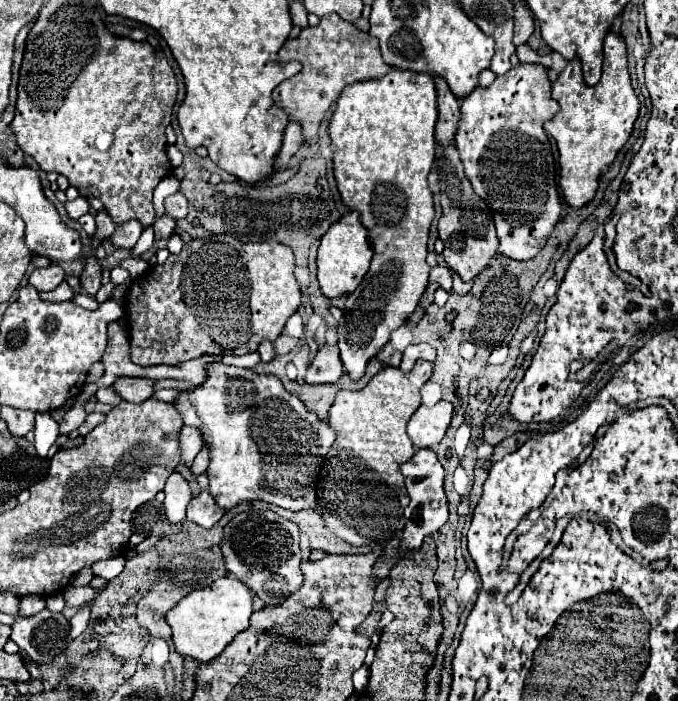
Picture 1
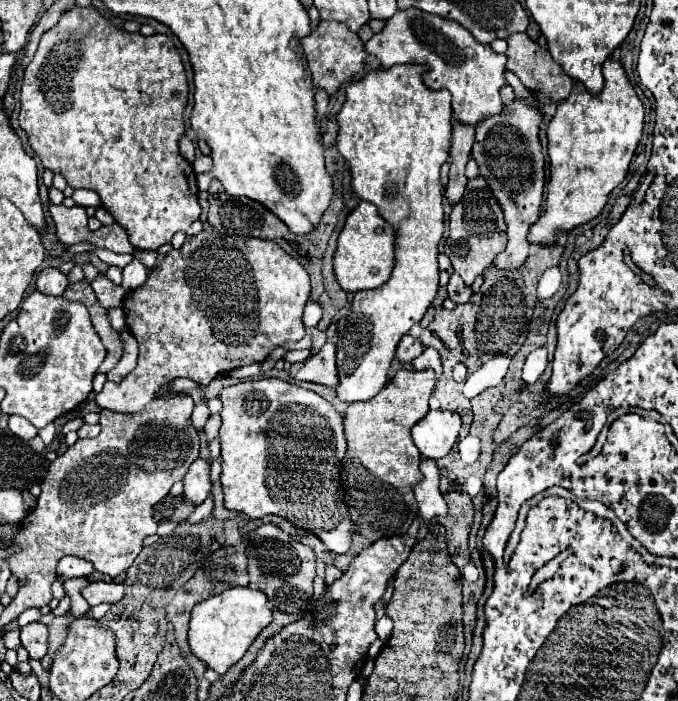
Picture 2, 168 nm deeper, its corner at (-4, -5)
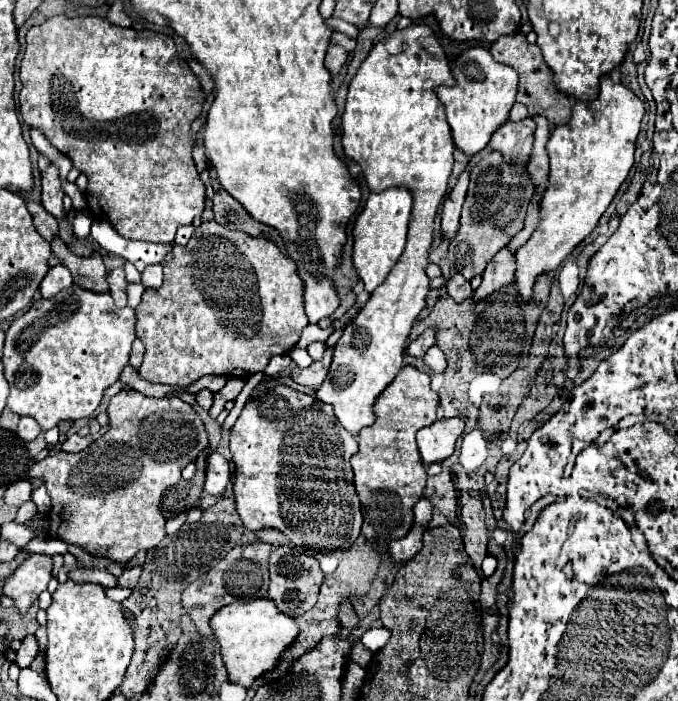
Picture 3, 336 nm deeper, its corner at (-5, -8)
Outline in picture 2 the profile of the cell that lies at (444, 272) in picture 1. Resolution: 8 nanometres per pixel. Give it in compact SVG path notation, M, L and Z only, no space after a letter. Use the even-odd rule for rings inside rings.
M452 273L450 275L450 283L448 283L448 297L454 301L454 303L468 303L470 295L472 295L472 289L460 279L460 275Z

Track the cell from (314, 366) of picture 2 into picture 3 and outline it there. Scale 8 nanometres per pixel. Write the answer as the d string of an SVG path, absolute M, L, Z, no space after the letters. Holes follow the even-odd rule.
M327 348L327 350L325 350L325 356L323 356L319 362L313 362L313 364L307 366L307 368L295 368L295 370L291 372L291 378L293 378L297 384L303 384L303 386L309 386L309 388L317 390L317 386L321 386L323 380L327 378L327 374L329 374L331 358L333 358L333 348Z

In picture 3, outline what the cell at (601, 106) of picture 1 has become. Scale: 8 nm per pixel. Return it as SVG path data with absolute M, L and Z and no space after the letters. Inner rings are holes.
M609 76L601 78L601 90L593 102L577 102L567 124L555 126L547 154L551 160L549 188L541 202L541 222L533 236L515 252L515 282L525 300L541 272L555 270L571 250L585 240L615 198L635 162L635 140L645 114L643 102Z

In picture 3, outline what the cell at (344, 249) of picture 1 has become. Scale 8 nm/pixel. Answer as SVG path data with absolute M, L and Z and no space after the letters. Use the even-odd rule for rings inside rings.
M393 188L379 194L371 194L355 220L353 226L353 268L367 292L373 292L377 286L385 282L397 258L405 250L407 242L407 222L411 212L411 194L405 188Z

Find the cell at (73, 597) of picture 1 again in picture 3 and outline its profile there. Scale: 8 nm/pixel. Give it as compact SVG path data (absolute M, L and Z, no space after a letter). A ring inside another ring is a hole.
M135 566L135 568L127 568L123 570L123 574L119 576L117 580L117 586L119 588L135 588L137 586L137 580L139 580L139 574L141 574L141 566Z

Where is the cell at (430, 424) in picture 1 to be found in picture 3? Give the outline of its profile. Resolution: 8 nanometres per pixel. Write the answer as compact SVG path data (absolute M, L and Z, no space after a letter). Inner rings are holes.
M441 418L431 426L425 426L417 432L417 446L425 464L443 462L455 450L455 442L461 436L465 424L461 418Z

